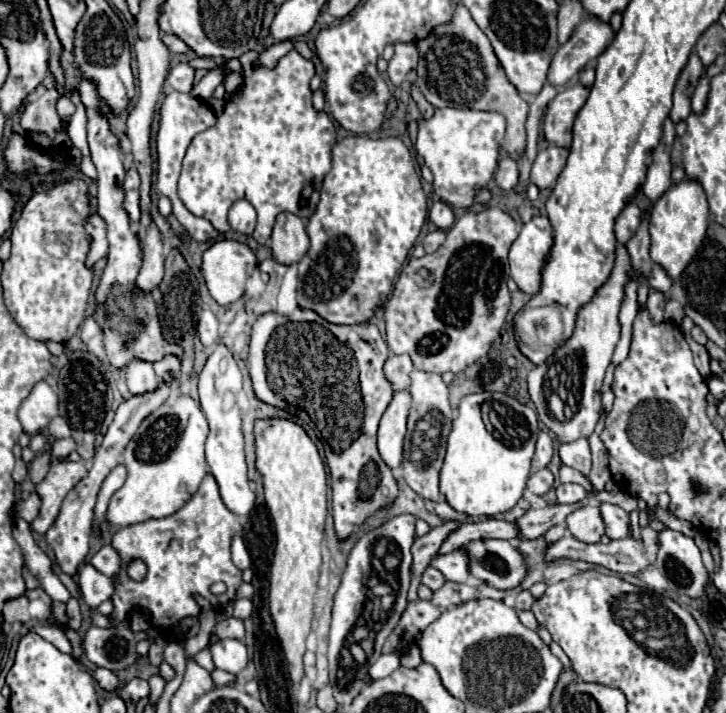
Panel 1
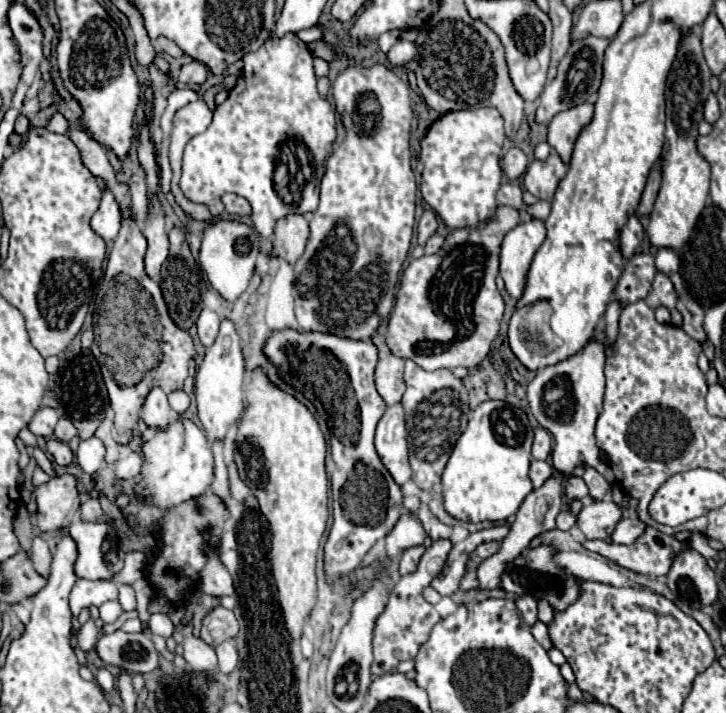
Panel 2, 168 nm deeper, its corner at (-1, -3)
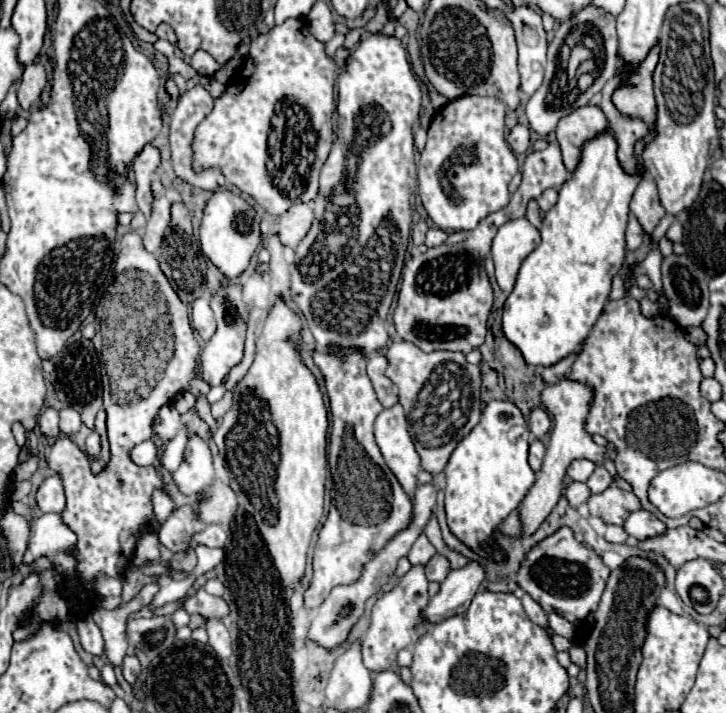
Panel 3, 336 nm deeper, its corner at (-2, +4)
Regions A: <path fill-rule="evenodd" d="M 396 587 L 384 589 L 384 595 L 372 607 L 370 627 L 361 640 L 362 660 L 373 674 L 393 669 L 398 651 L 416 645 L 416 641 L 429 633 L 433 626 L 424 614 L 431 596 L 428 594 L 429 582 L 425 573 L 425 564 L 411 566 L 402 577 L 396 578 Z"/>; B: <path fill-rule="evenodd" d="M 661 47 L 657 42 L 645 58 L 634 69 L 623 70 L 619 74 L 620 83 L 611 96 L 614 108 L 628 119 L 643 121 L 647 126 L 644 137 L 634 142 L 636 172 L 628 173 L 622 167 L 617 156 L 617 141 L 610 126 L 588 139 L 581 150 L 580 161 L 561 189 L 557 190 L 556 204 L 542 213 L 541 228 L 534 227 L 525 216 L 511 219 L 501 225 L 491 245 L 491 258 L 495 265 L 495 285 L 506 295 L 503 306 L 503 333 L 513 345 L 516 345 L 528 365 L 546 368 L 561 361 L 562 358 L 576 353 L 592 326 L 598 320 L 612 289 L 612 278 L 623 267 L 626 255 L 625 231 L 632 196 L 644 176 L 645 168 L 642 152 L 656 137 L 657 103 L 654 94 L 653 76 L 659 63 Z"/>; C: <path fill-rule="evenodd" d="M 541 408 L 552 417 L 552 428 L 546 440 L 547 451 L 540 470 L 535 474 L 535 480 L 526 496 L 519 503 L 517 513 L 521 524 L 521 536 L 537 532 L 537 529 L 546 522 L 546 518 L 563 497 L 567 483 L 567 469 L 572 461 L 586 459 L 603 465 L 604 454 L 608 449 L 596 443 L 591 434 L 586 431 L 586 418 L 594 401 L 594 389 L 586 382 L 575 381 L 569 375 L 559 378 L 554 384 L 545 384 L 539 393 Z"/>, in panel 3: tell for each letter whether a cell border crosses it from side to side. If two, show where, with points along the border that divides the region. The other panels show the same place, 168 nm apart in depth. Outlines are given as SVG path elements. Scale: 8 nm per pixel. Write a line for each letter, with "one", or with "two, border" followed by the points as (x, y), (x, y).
A: one
B: two, border (539, 230), (540, 240), (521, 262), (513, 288), (506, 295)
C: one

